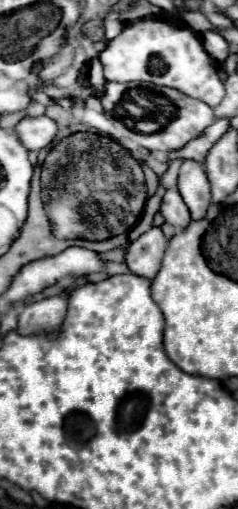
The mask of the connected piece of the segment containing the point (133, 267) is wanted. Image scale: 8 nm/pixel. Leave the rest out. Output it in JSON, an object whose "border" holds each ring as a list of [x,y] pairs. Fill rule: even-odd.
{"border":[[[152,227],[128,247],[124,255],[124,263],[134,275],[144,279],[154,279],[156,273],[160,271],[164,247],[166,247],[166,237],[162,229]]]}

